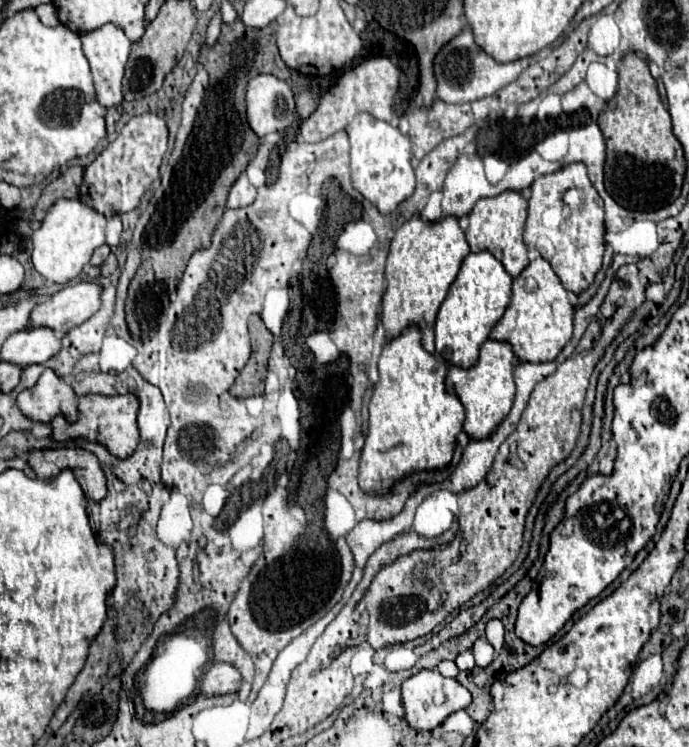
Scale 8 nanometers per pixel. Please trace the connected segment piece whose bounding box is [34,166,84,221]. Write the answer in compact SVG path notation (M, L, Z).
M79 166L70 167L64 175L60 175L54 183L50 183L44 191L42 197L36 203L34 209L34 219L42 221L46 217L46 211L58 201L58 199L76 199L79 197L79 187L82 183L84 169Z

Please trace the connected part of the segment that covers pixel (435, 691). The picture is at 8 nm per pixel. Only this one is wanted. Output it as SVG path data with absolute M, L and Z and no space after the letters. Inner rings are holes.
M418 671L410 679L402 683L402 701L404 701L404 711L406 711L406 721L422 731L430 731L444 723L444 719L460 709L466 709L472 703L470 691L460 685L456 679L446 679L438 671Z

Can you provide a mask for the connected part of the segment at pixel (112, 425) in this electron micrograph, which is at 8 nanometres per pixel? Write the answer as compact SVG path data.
M90 395L94 401L82 401L78 405L80 419L76 423L68 423L62 415L52 419L52 439L62 443L70 439L86 439L92 443L104 445L114 457L126 459L134 453L138 443L138 425L136 425L136 413L138 413L138 399L134 395L122 395L122 397L102 397L102 395Z

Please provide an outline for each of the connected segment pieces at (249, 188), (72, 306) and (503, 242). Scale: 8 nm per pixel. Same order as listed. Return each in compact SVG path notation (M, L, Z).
M242 173L238 177L238 181L232 185L230 195L228 195L228 203L226 207L230 209L240 209L240 207L248 207L252 201L256 199L256 187L248 181L248 177Z
M80 281L68 285L32 313L32 327L46 325L56 333L68 333L86 319L90 319L102 303L102 287L94 281Z
M506 191L498 197L484 197L484 199L478 199L474 209L470 211L470 221L466 229L466 239L470 243L470 249L474 253L490 251L504 265L506 273L512 275L514 279L530 263L528 249L522 241L524 227L526 227L526 209L528 209L528 203L518 191Z

